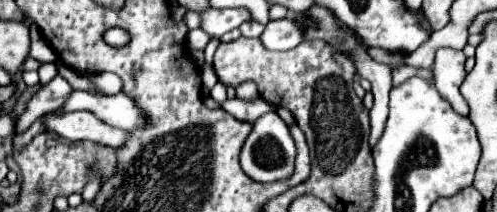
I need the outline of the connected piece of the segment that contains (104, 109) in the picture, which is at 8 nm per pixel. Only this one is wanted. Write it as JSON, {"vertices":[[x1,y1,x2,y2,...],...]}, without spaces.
{"vertices":[[73,91,69,95,65,107,59,109,57,113,61,113,61,111,79,111,79,109,91,111,95,117,99,117,101,121,105,121,107,125,117,127,117,129,131,131,131,129,143,125,143,113,135,105,135,101,131,101,125,93,117,93,117,95,95,95,95,93,89,93,89,91]]}

